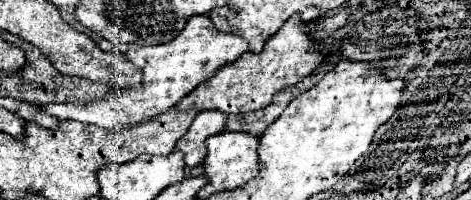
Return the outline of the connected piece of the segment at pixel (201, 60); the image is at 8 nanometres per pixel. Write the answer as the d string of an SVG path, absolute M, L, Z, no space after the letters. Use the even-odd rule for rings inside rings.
M193 16L185 30L171 40L169 44L161 46L139 46L131 44L127 46L127 58L137 64L143 70L143 90L137 92L133 88L129 90L117 90L115 94L91 102L91 104L81 104L81 102L63 102L63 104L49 104L41 106L47 114L59 118L59 120L77 120L85 124L97 124L109 130L125 130L127 126L135 126L143 120L149 120L153 116L159 116L173 108L183 96L187 96L191 90L195 90L201 82L209 80L219 68L225 64L233 64L239 60L245 52L251 52L249 46L245 44L245 38L237 34L225 34L219 32L213 22L209 22L209 16Z

